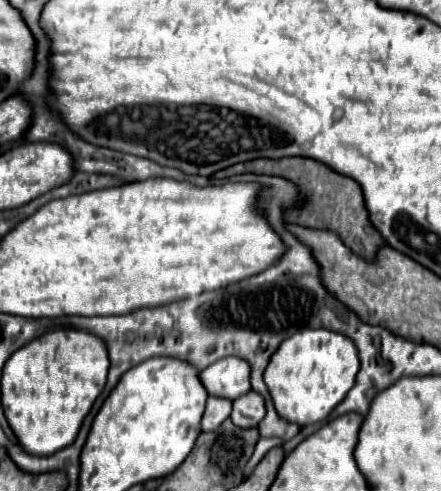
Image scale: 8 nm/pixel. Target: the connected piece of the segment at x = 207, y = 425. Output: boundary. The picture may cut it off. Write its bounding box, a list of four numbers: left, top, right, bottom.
[201,397,231,431]

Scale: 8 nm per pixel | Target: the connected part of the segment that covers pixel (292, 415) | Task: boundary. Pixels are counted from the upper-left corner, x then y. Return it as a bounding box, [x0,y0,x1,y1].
[263,329,359,427]

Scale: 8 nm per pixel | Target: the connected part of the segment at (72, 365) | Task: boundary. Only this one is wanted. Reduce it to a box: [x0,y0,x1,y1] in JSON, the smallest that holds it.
[1,327,109,455]

